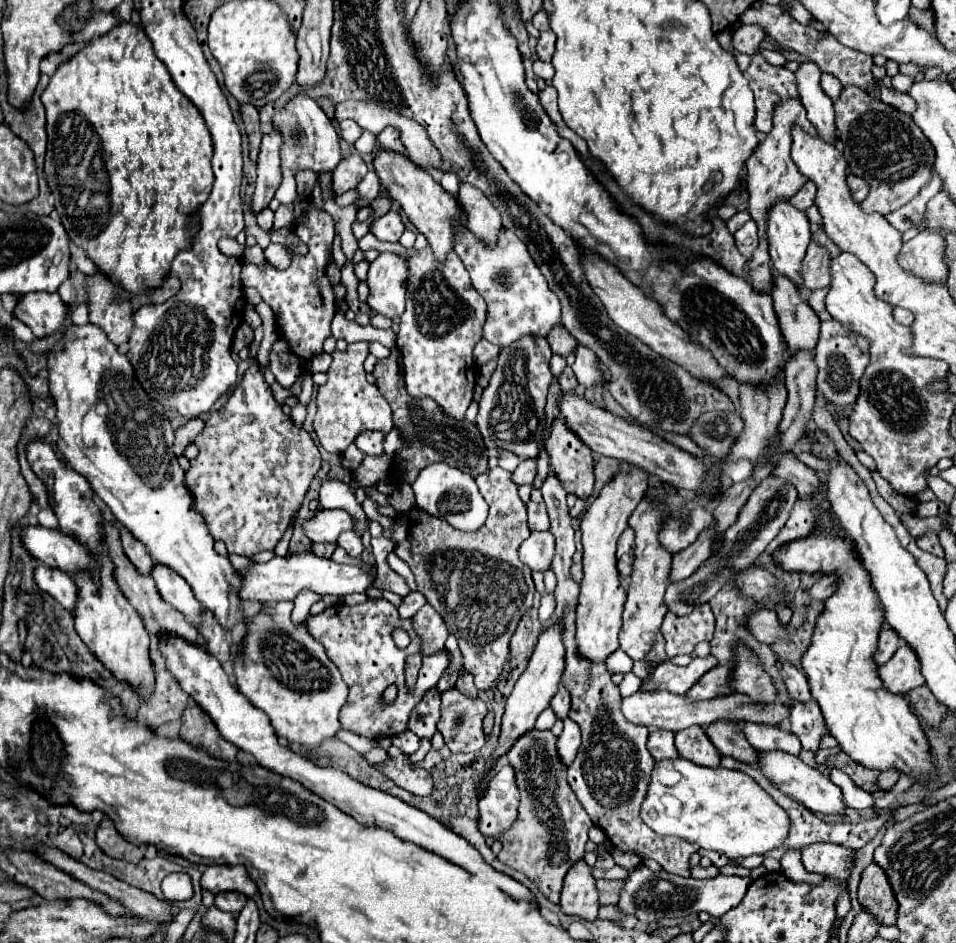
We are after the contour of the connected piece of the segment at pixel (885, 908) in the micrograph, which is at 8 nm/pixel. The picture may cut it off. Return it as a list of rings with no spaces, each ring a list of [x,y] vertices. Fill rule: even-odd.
[[[872,862],[862,872],[862,880],[858,886],[858,900],[864,908],[876,914],[884,924],[896,922],[898,916],[896,896],[892,892],[892,886],[888,884],[886,872],[876,862]]]

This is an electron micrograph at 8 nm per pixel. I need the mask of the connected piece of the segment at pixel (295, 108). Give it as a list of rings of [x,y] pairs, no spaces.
[[[298,94],[294,98],[288,100],[288,104],[274,114],[272,120],[282,136],[284,136],[284,146],[282,146],[282,172],[284,172],[284,180],[280,184],[280,188],[276,190],[275,198],[280,200],[280,204],[293,204],[298,198],[296,191],[295,174],[296,170],[312,170],[319,172],[334,172],[336,166],[342,160],[342,152],[340,152],[340,136],[332,124],[332,120],[326,116],[326,112],[306,94]]]

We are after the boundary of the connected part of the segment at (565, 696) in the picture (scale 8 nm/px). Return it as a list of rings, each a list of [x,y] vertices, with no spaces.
[[[560,684],[560,690],[556,692],[556,696],[552,698],[552,710],[556,712],[556,716],[558,718],[564,718],[566,714],[568,714],[568,708],[570,708],[570,702],[572,702],[572,698],[570,698],[570,692],[568,692],[568,688],[564,686],[564,684]]]

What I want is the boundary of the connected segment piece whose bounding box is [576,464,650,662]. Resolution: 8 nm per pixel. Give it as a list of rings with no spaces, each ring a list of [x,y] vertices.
[[[624,464],[610,482],[604,484],[598,498],[582,516],[582,546],[584,546],[584,578],[576,608],[576,646],[578,654],[592,662],[604,662],[618,648],[618,630],[622,626],[622,610],[626,588],[620,584],[616,570],[616,542],[628,528],[628,518],[644,498],[650,484],[648,472],[638,472],[632,464]]]

